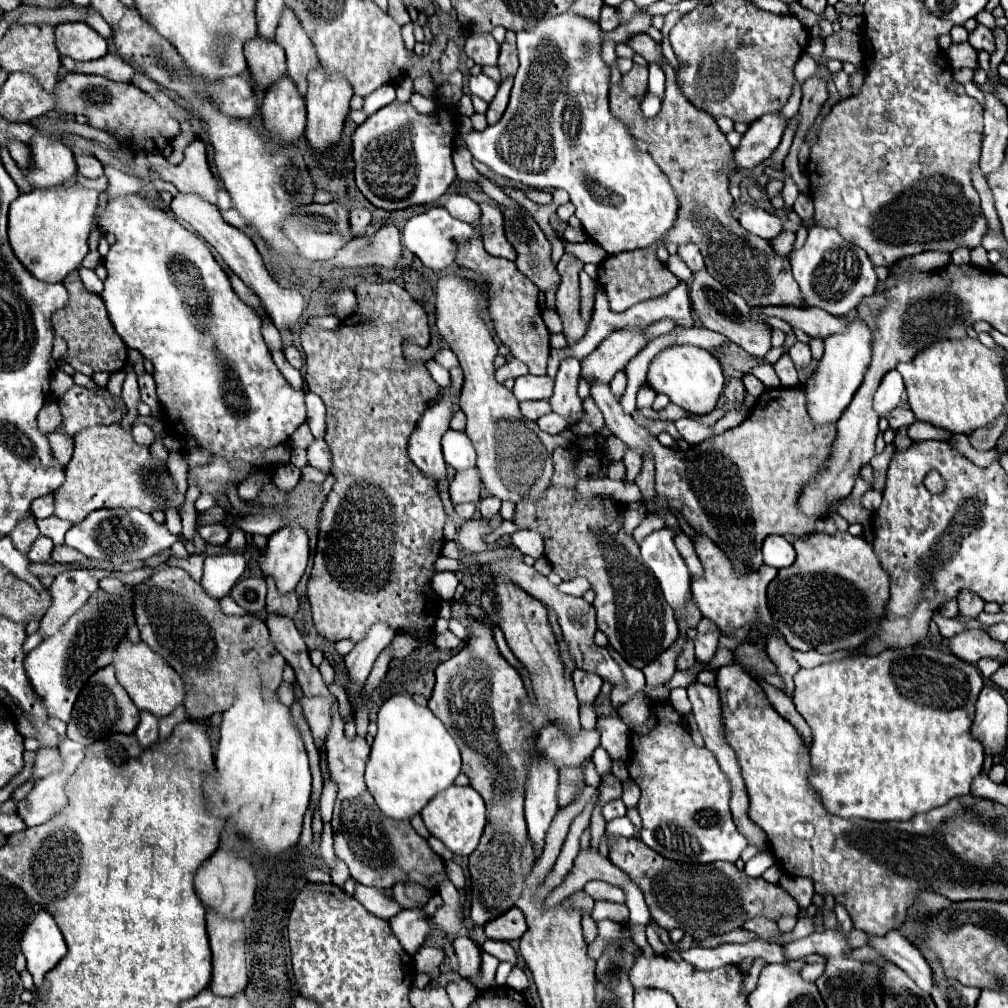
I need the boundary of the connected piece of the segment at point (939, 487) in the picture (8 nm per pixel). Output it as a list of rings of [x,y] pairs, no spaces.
[[[932,470],[925,477],[924,485],[930,492],[940,493],[944,490],[945,482],[936,470]]]

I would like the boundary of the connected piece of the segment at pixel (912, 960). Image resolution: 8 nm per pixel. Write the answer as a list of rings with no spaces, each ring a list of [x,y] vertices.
[[[890,931],[884,937],[870,937],[870,947],[874,947],[880,955],[884,955],[900,969],[904,969],[920,989],[932,993],[932,987],[936,985],[932,967],[922,957],[922,953],[912,943],[908,943],[900,933]]]

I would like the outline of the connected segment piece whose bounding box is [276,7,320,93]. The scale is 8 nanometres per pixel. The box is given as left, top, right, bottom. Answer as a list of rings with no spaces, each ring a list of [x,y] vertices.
[[[284,7],[282,19],[276,29],[276,43],[280,43],[286,51],[288,75],[294,79],[298,89],[304,93],[306,73],[310,69],[316,69],[320,63],[318,63],[318,55],[316,55],[316,47],[312,39],[302,29],[300,19],[296,19],[296,15],[288,7]]]

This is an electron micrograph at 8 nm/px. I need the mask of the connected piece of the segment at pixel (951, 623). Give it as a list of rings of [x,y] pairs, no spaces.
[[[939,609],[934,611],[932,619],[938,625],[940,633],[944,638],[949,639],[950,637],[953,637],[954,635],[968,629],[965,625],[958,622],[955,618],[944,618],[940,614]]]

